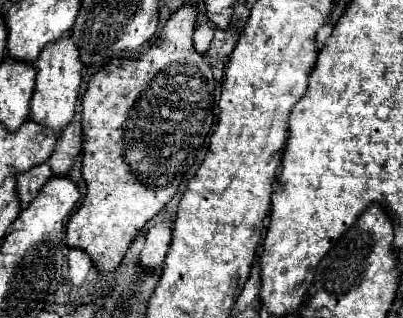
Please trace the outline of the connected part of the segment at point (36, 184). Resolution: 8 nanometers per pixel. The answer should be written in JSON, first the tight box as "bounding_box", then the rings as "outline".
{"bounding_box":[16,161,52,209],"outline":[[[44,161],[42,165],[34,165],[34,169],[28,169],[26,173],[18,173],[16,181],[18,181],[18,193],[20,193],[20,201],[22,201],[22,209],[26,209],[26,205],[30,205],[30,201],[36,197],[36,193],[42,189],[42,185],[52,177],[50,165],[48,161]]]}

